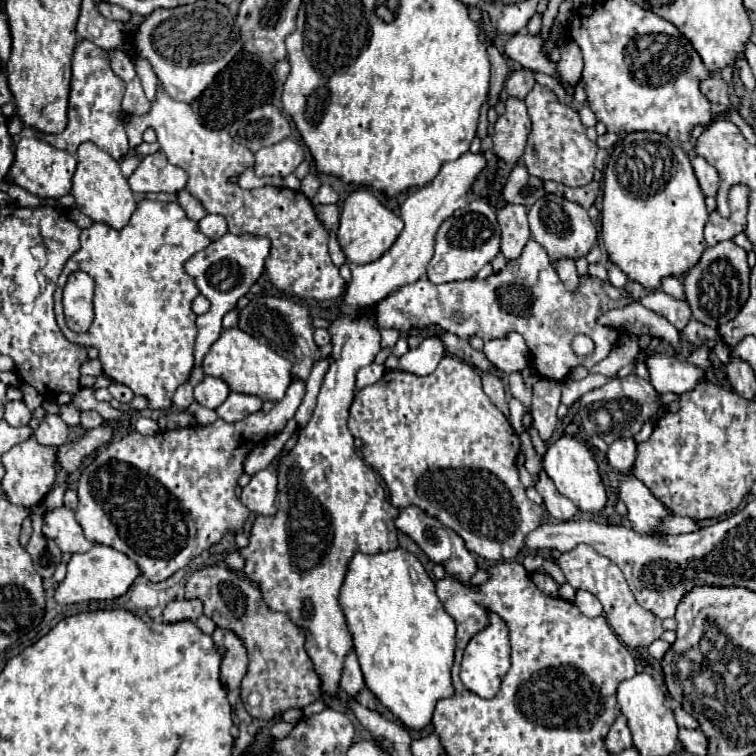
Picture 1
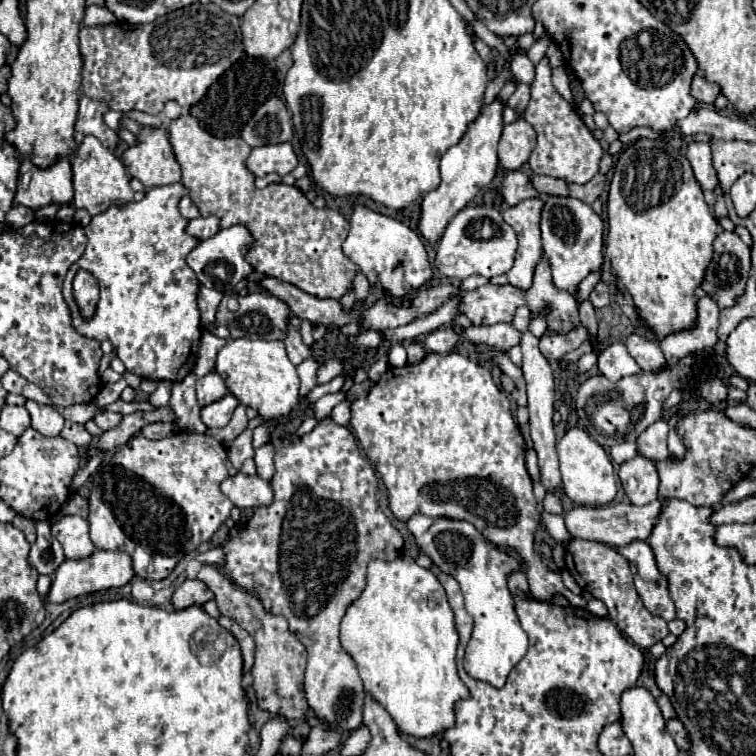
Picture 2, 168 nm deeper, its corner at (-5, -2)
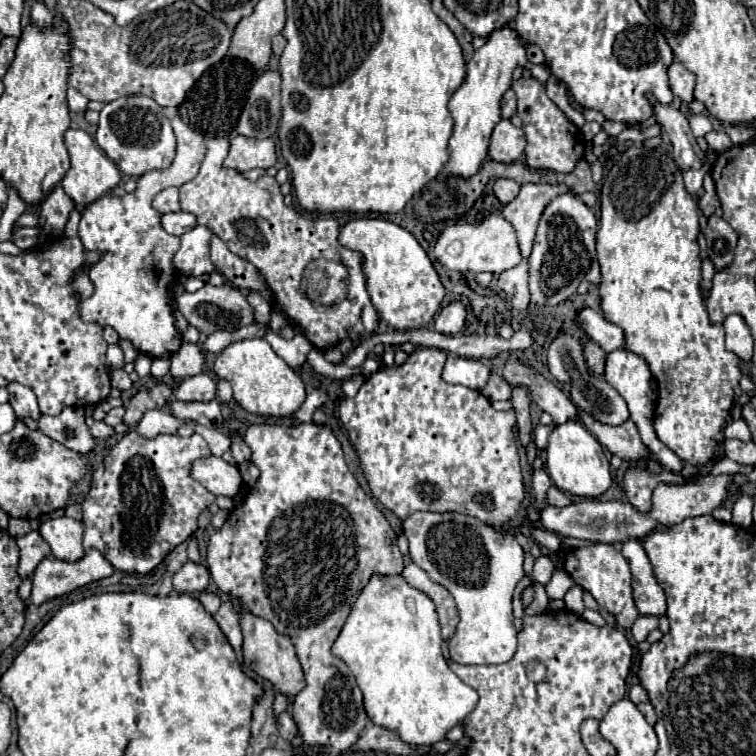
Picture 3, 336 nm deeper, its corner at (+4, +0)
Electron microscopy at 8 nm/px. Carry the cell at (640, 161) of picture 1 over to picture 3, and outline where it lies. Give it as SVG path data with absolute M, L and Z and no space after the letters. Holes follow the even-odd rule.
M631 145L627 151L621 153L621 157L615 161L615 165L611 167L607 179L603 181L603 189L601 189L601 217L599 217L599 231L597 231L597 259L601 265L601 283L599 283L599 297L601 297L601 311L603 317L615 325L619 325L625 333L625 345L623 349L641 355L647 365L649 371L653 375L653 379L657 381L657 405L655 405L655 419L653 419L653 429L657 433L657 437L683 461L687 461L689 465L693 465L697 471L711 471L711 467L725 457L723 451L723 441L725 441L725 425L727 425L727 417L729 417L729 409L733 405L733 385L739 383L739 379L743 377L741 369L739 369L739 357L731 351L727 351L725 347L725 335L723 335L723 325L711 325L707 311L705 311L705 301L703 301L703 293L701 293L701 255L699 255L699 245L697 245L697 235L699 235L699 213L697 207L693 203L693 199L689 197L689 193L683 187L683 179L681 179L681 171L675 165L675 161L655 149L647 149L643 145Z

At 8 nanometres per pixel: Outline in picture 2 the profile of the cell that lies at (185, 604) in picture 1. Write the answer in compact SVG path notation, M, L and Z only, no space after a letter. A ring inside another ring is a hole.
M186 579L172 595L172 605L176 611L188 609L192 605L204 605L208 601L214 599L214 593L210 593L210 589L206 589L206 585L202 585L202 581L198 579Z

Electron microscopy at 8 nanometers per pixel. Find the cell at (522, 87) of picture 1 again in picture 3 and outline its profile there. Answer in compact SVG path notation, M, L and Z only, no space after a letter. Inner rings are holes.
M509 89L501 101L501 117L511 119L515 115L515 111L517 111L517 97L515 97L515 91Z

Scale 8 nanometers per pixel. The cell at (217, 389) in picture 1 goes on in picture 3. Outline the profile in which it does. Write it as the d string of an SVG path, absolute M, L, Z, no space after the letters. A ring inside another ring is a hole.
M199 373L183 379L173 391L175 399L181 401L213 401L215 399L215 381L207 373Z

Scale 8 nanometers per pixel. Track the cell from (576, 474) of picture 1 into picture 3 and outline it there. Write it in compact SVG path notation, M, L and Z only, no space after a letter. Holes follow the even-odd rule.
M577 421L555 425L545 449L545 467L555 487L577 497L599 497L611 487L609 459L601 443Z

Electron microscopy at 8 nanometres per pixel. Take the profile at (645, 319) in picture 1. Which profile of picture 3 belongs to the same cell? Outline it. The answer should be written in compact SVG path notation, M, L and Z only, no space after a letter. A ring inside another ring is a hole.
M563 331L557 333L557 337L549 343L549 349L547 349L547 365L553 377L559 377L559 381L571 385L569 393L571 393L573 403L577 403L577 407L581 407L583 411L589 411L593 417L601 419L601 423L617 425L629 419L627 403L621 399L621 395L605 379L589 373L585 357L583 357L583 345L573 335L567 335Z

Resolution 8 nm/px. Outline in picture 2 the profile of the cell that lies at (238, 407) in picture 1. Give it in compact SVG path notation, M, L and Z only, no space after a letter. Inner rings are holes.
M230 393L226 395L222 401L216 401L214 405L206 405L202 407L202 421L206 427L226 427L228 421L232 419L234 409L240 405L240 401Z

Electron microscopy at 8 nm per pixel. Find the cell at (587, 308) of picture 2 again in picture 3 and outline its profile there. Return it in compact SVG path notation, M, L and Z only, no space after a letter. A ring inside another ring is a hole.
M585 339L585 359L587 359L587 365L593 371L593 375L603 375L605 357L607 357L607 353L597 343L593 343L591 339Z

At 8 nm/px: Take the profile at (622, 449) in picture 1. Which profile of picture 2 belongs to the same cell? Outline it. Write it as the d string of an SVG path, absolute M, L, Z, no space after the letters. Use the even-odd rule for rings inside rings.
M636 455L620 465L618 477L632 505L648 505L658 499L658 473L650 459Z

